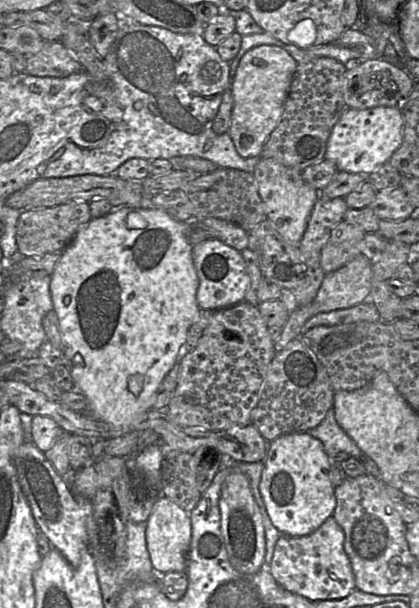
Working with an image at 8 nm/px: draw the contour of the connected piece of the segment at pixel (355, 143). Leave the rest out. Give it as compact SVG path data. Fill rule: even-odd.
M388 106L367 109L349 108L331 131L325 159L332 162L339 171L368 177L377 167L389 162L402 142L402 110Z

